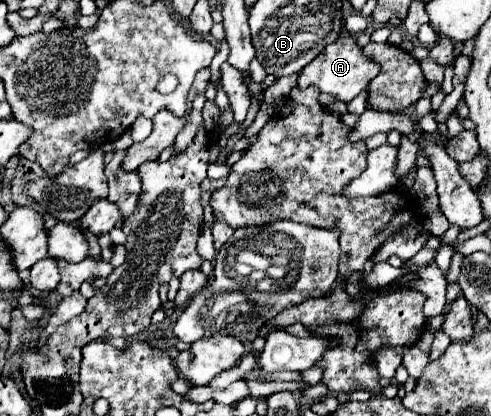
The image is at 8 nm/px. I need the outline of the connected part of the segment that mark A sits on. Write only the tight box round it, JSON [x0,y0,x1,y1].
[298,33,380,103]

